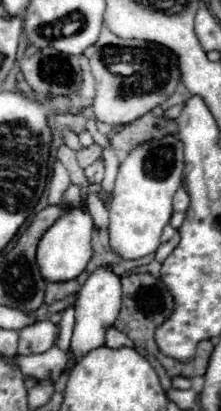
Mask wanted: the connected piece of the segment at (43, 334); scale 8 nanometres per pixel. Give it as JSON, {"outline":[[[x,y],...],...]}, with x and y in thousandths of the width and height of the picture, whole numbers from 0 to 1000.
{"outline":[[[199,776],[163,791],[127,791],[127,800],[90,805],[90,835],[81,835],[81,864],[145,864],[145,859],[199,859],[217,854],[262,820],[262,791]]]}

